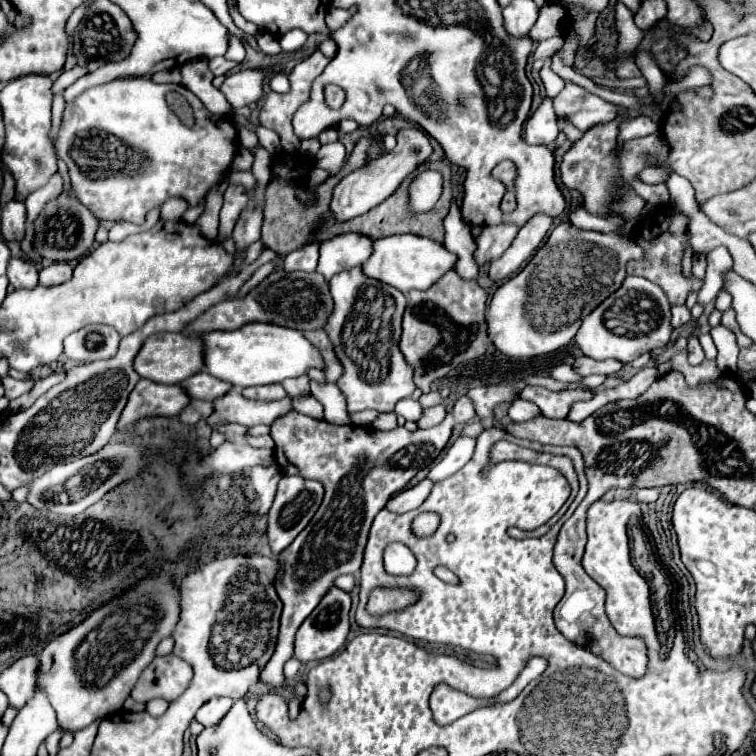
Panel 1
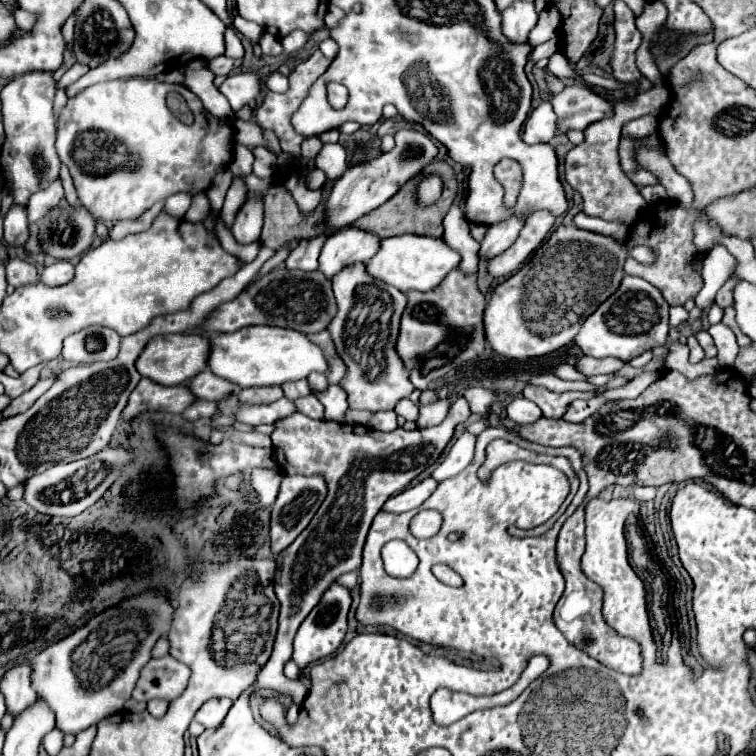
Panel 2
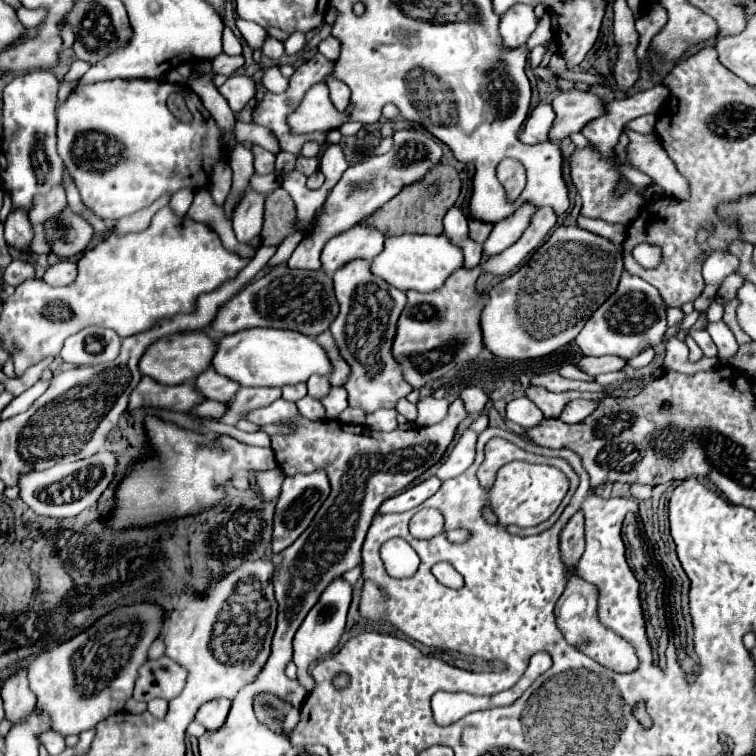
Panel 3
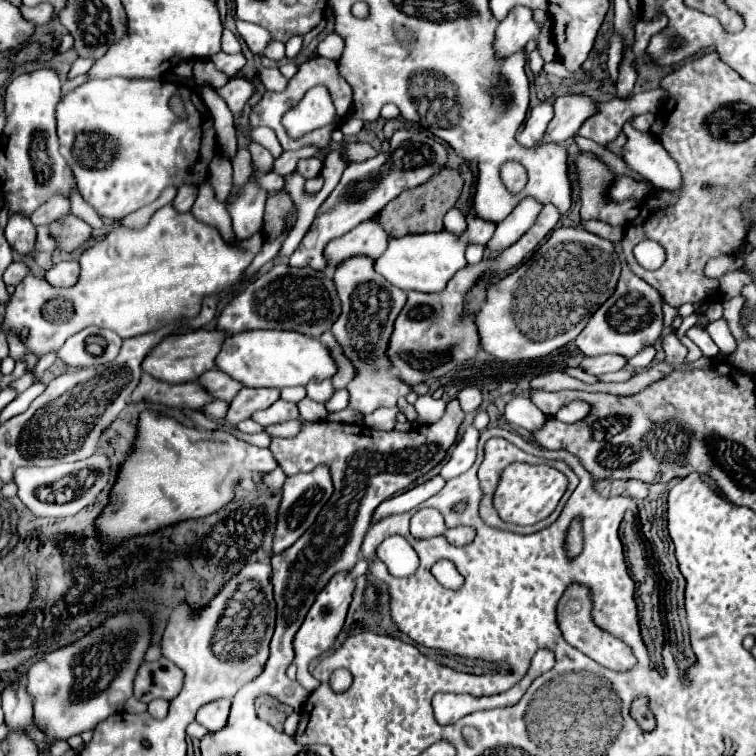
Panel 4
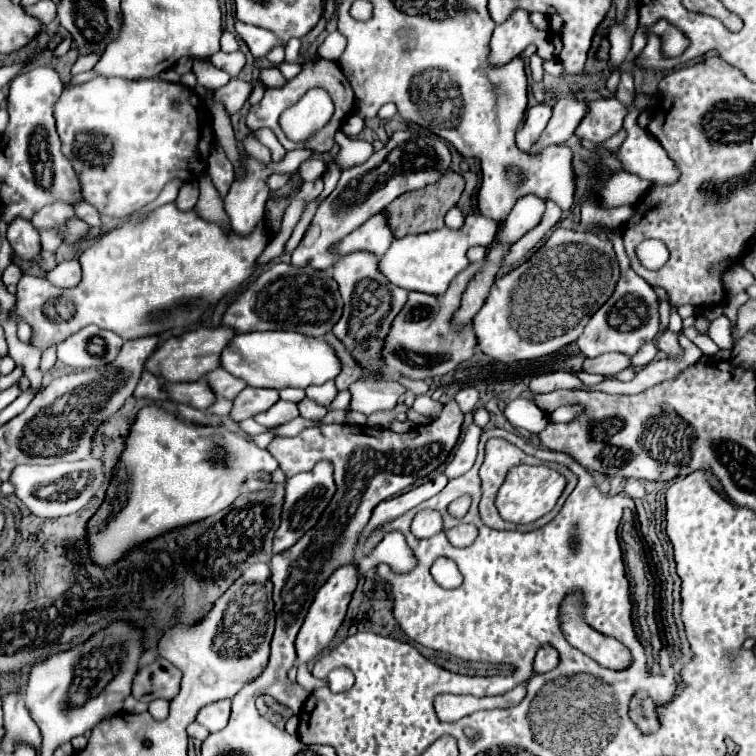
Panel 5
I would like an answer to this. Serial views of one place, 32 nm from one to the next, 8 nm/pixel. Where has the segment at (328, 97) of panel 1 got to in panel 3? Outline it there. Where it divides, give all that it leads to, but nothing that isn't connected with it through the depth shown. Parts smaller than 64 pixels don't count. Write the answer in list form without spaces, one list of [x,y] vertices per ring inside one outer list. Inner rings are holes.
[[[330,76],[326,78],[326,84],[333,105],[339,112],[344,111],[350,103],[350,89],[342,81],[338,81]]]

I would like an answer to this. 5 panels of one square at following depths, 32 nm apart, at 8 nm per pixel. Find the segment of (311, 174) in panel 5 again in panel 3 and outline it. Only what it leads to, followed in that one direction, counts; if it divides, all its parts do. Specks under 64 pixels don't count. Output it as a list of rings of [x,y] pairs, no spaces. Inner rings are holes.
[[[300,156],[300,158],[296,160],[296,170],[302,172],[304,176],[314,174],[314,172],[318,170],[318,158],[304,158],[304,156]]]

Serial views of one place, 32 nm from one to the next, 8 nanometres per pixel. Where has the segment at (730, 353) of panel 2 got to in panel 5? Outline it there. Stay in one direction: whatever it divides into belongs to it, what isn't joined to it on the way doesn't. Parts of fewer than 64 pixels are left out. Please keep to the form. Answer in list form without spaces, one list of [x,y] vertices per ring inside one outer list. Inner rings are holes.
[[[720,316],[714,322],[710,322],[708,336],[718,344],[720,350],[732,350],[734,348],[734,338],[732,338],[732,332],[730,332],[730,322],[728,322],[726,316]]]

